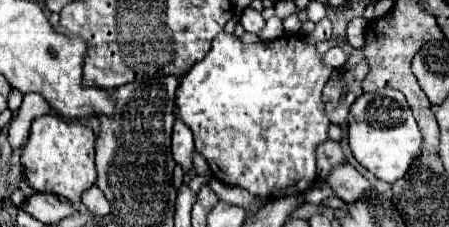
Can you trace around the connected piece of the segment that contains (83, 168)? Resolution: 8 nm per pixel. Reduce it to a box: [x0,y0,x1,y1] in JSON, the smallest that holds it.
[22,115,96,203]

